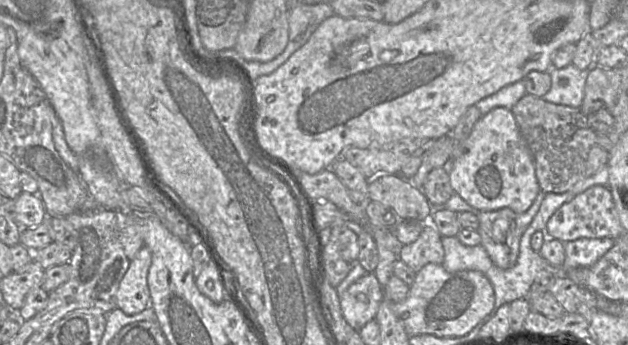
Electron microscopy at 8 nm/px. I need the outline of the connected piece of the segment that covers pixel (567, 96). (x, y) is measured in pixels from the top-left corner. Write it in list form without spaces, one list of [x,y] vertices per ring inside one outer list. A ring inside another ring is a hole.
[[[592,61],[589,67],[584,70],[580,70],[572,64],[567,65],[562,69],[551,70],[551,67],[553,66],[550,65],[550,68],[546,70],[546,72],[551,76],[551,88],[544,96],[542,96],[542,98],[545,101],[554,104],[565,105],[569,107],[579,107],[583,102],[584,86],[587,76],[589,72],[592,69],[595,69],[597,66],[598,65],[595,63],[595,61]]]

